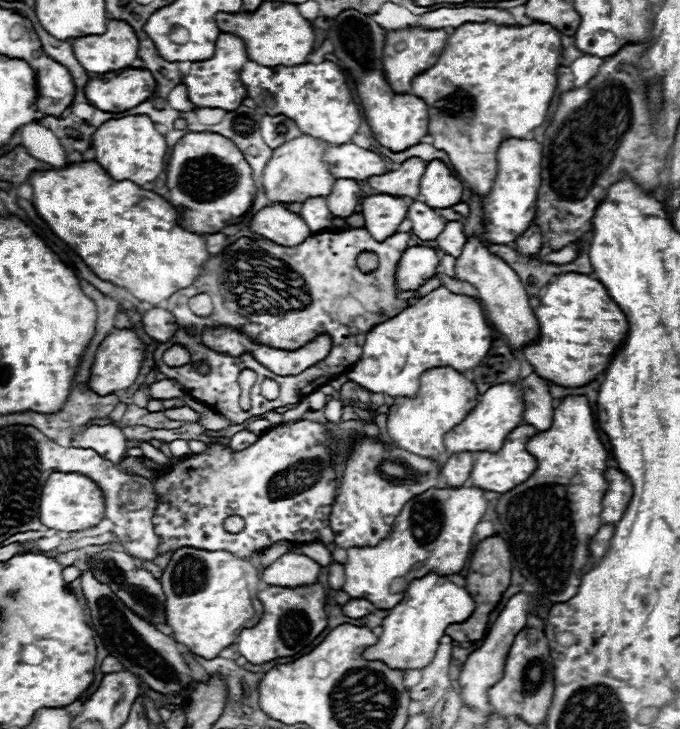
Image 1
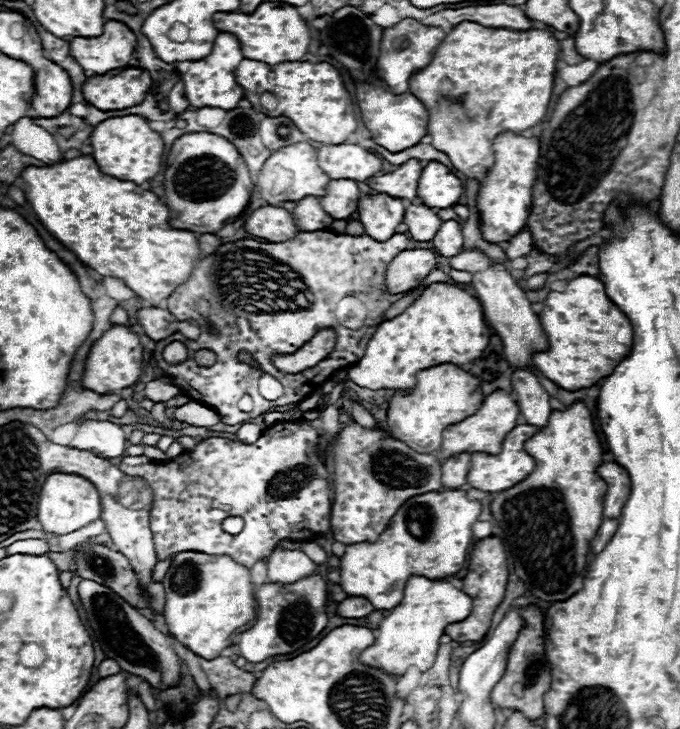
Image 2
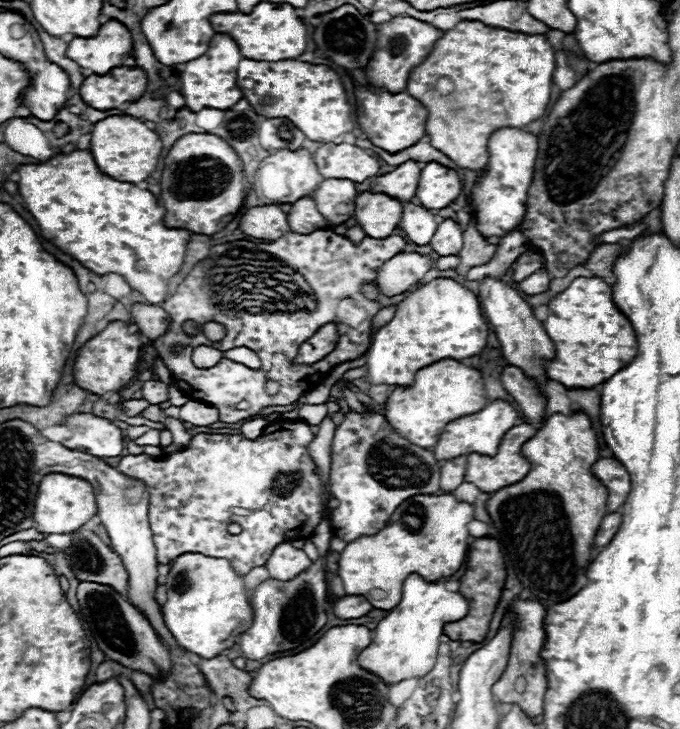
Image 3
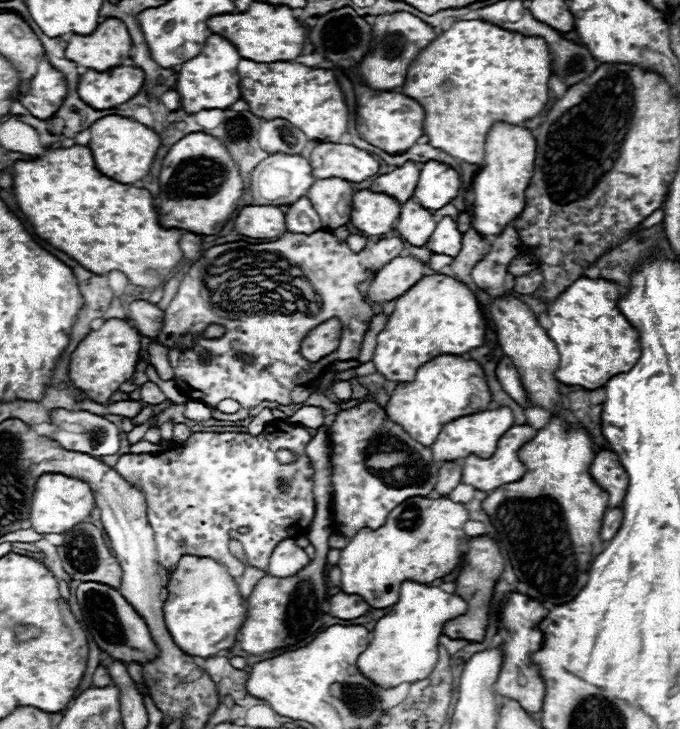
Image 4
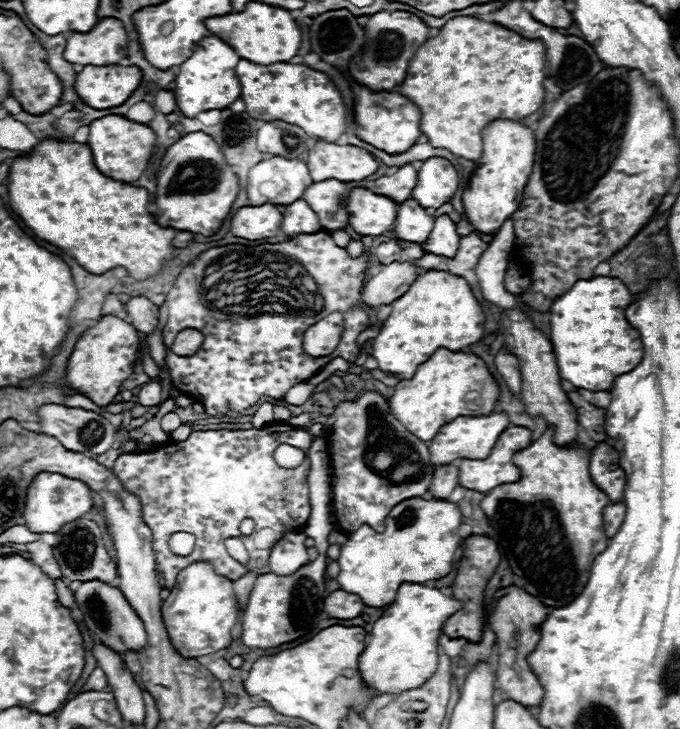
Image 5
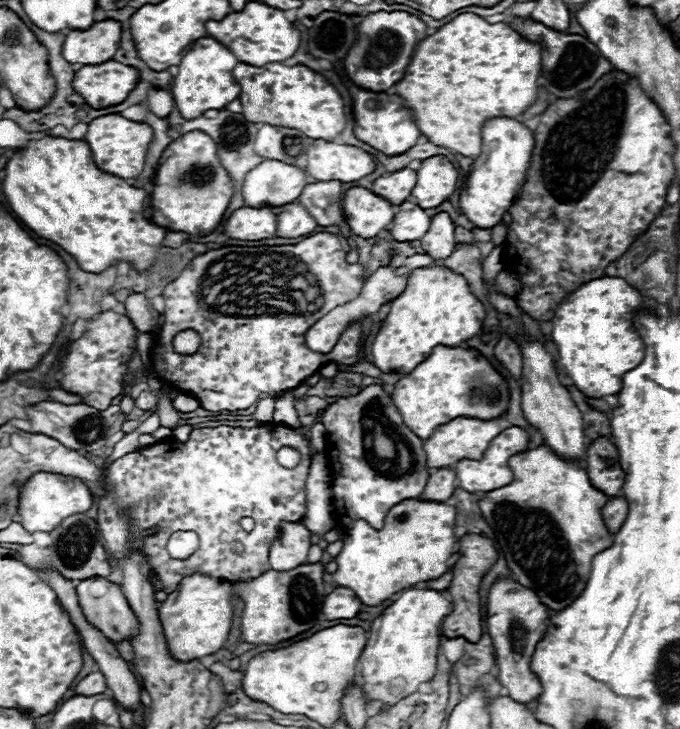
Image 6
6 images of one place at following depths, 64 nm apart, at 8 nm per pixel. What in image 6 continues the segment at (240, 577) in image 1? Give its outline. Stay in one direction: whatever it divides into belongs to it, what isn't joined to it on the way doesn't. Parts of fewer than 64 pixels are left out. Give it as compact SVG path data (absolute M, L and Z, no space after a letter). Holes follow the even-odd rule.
M200 572L184 576L178 588L168 594L168 598L160 604L158 612L164 636L168 640L168 648L174 658L190 662L214 654L226 644L228 632L232 628L232 582L212 578Z

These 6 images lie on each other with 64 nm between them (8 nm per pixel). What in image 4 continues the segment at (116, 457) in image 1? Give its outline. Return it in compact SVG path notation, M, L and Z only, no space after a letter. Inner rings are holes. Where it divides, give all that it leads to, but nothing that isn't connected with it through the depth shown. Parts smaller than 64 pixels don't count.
M56 410L54 426L60 428L58 442L76 452L90 456L110 456L120 450L120 430L102 416L86 410Z

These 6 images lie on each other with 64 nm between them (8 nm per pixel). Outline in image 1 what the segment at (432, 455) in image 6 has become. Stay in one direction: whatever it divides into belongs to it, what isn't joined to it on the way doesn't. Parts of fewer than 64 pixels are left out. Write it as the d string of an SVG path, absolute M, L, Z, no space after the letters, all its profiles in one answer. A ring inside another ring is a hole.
M502 382L488 388L484 394L480 394L476 408L444 436L446 452L498 452L506 436L522 422L524 410L524 392L514 382Z

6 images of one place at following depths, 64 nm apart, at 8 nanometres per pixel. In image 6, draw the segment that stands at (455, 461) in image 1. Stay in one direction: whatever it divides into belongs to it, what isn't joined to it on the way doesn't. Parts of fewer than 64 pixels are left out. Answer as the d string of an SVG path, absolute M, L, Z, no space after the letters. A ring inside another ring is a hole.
M438 468L428 478L428 484L426 484L422 496L426 500L444 502L454 494L454 490L456 490L456 472L454 472L454 468Z

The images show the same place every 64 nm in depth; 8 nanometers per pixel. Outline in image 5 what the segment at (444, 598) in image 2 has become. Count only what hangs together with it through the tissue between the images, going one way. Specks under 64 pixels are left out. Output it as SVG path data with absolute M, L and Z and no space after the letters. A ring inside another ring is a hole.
M402 584L396 600L386 608L384 616L374 622L368 646L360 654L358 670L370 688L380 692L402 692L420 686L438 666L438 638L444 620L462 610L462 602L444 596L438 588L424 584Z

